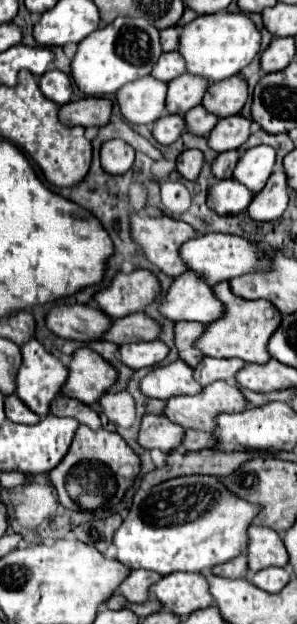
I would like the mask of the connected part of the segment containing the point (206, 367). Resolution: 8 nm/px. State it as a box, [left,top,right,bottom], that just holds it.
[193,358,245,386]

